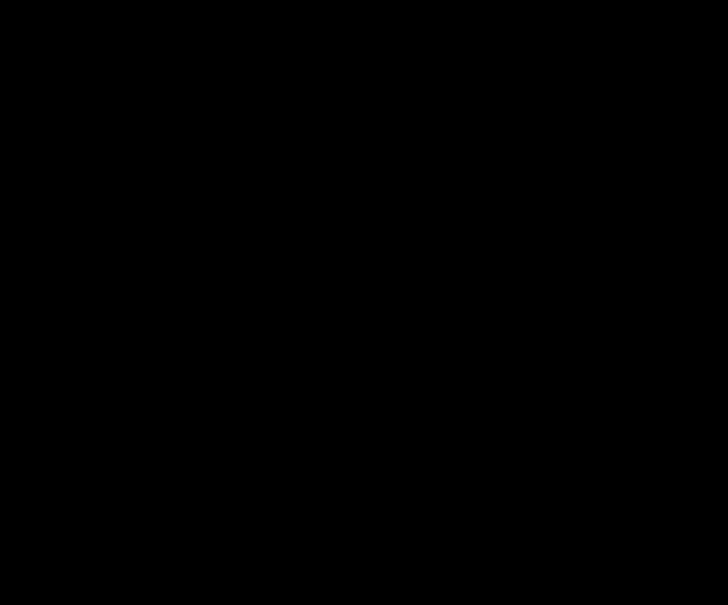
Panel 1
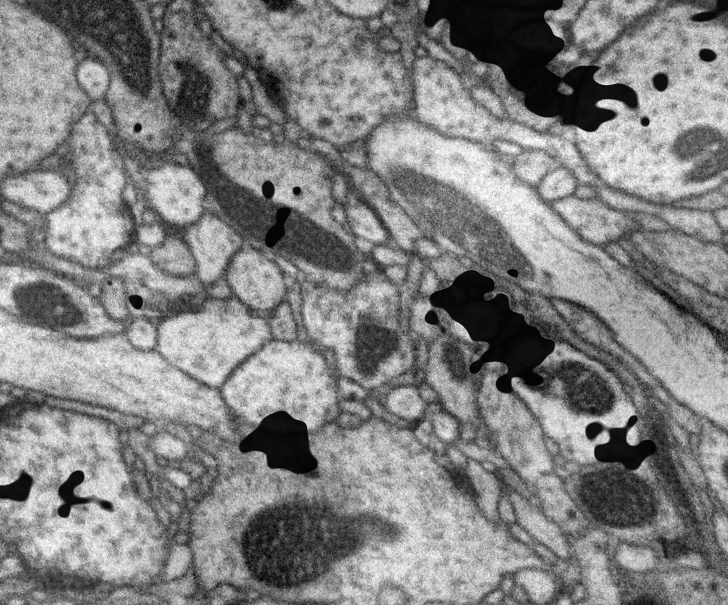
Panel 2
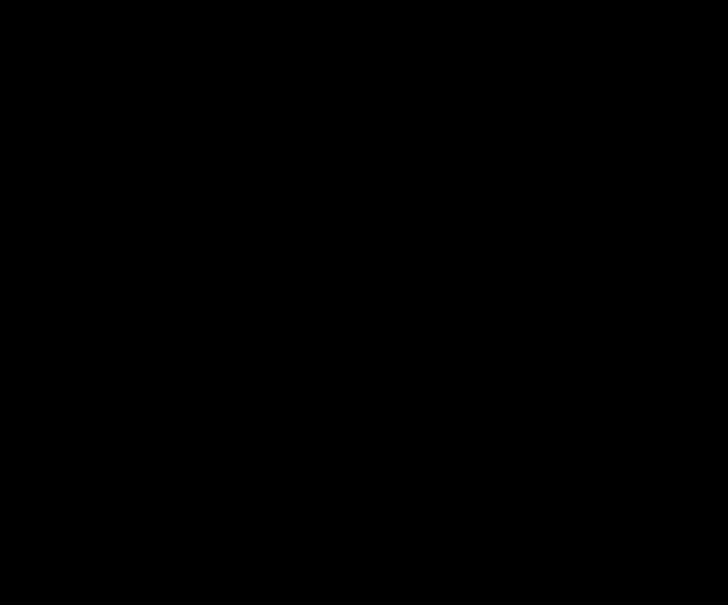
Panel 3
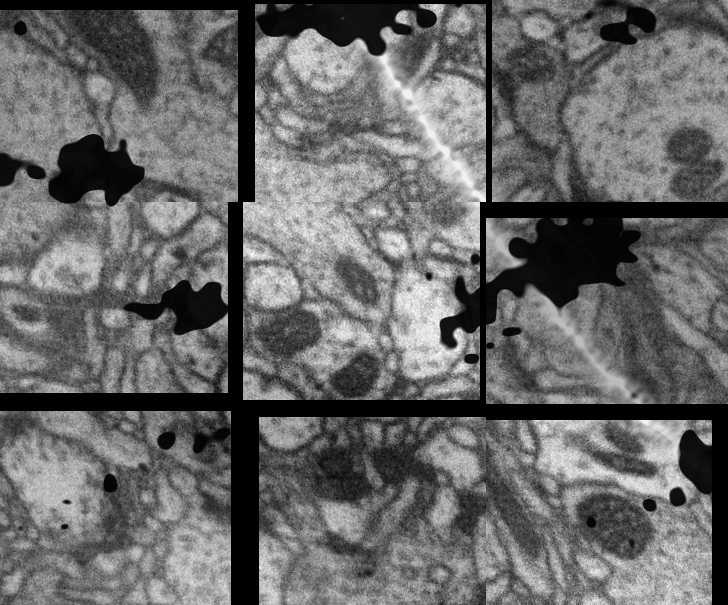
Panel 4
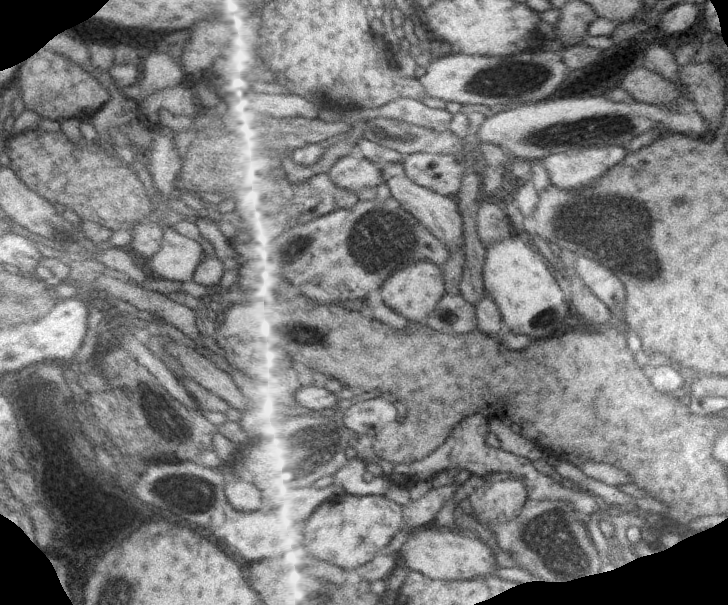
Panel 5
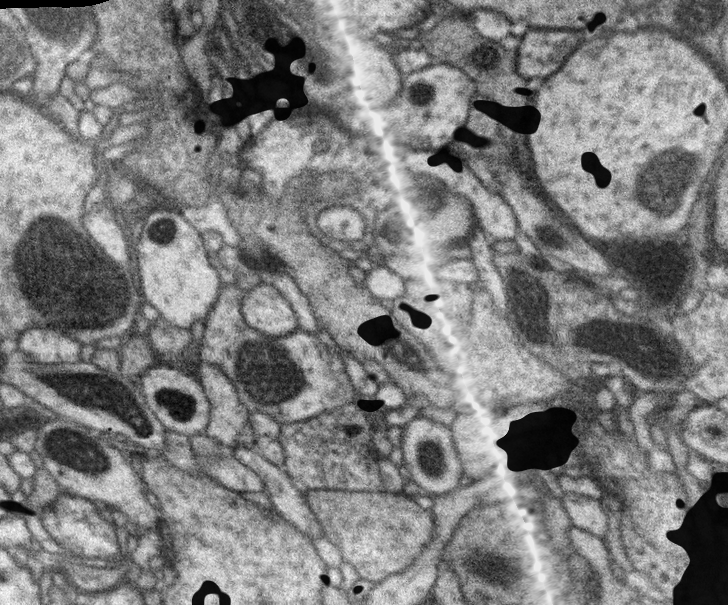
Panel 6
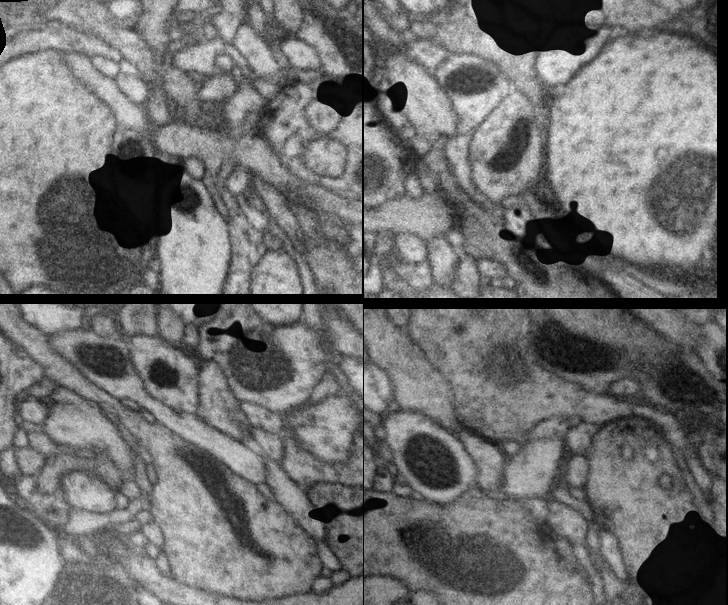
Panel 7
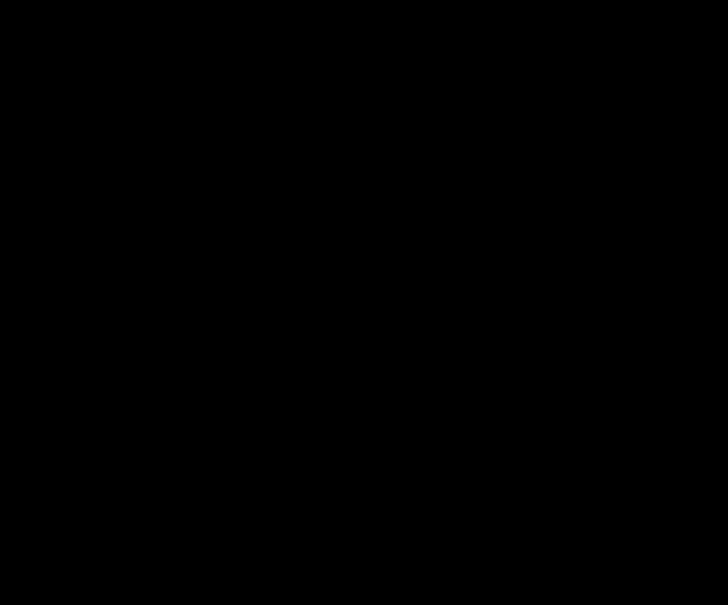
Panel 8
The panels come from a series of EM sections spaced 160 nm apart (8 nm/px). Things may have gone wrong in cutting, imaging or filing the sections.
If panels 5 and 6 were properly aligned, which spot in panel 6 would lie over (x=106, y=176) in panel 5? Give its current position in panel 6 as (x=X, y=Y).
(x=485, y=561)

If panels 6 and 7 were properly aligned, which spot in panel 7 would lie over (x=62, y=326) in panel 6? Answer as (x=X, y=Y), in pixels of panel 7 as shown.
(x=71, y=277)

